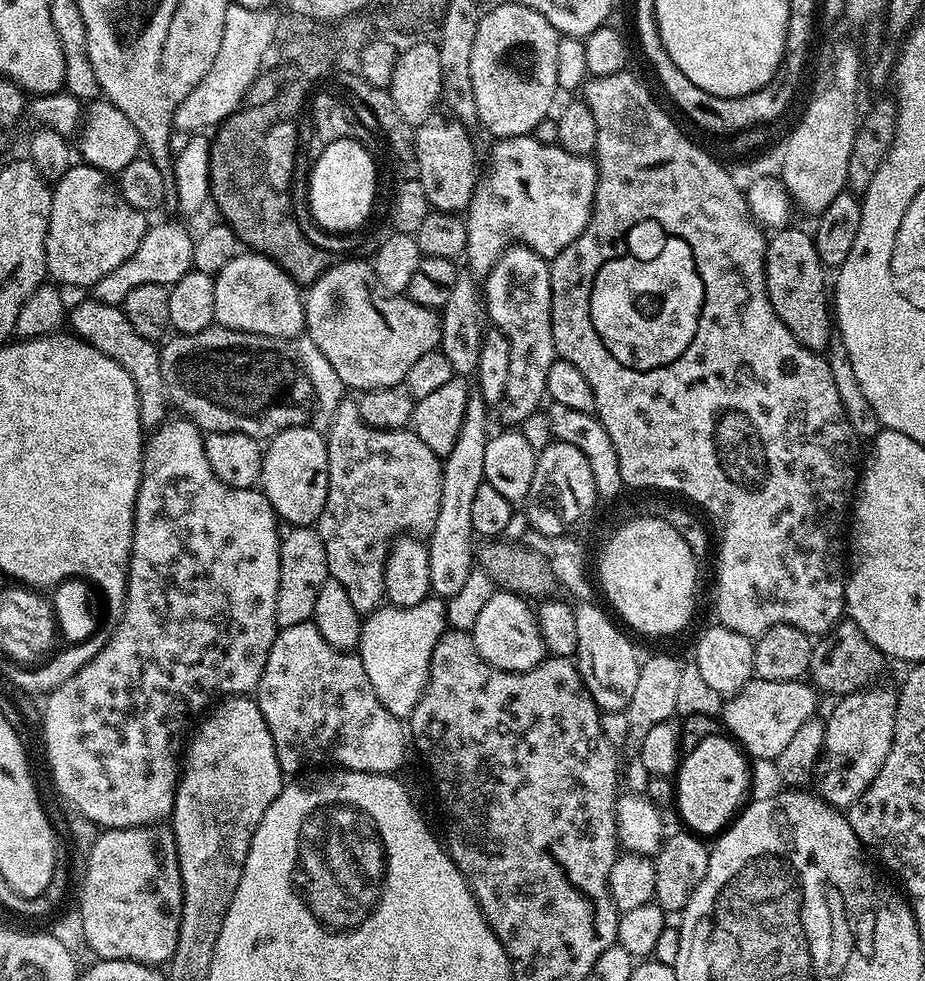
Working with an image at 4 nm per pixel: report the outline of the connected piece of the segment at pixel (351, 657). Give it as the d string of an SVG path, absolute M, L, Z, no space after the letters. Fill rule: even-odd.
M311 622L277 631L262 678L254 689L254 699L270 726L280 770L285 774L300 774L307 769L304 768L307 764L316 764L312 766L339 766L349 772L377 772L386 776L399 773L408 748L410 752L405 721L390 714L390 710L378 702L378 694L374 694L370 678L366 678L366 666L362 666L359 655L355 651L339 652L330 646Z

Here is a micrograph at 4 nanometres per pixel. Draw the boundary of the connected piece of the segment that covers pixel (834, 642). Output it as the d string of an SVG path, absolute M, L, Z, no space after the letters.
M844 618L813 643L808 676L821 693L829 692L832 698L839 698L875 685L879 681L876 679L884 672L884 663L884 653L868 641L856 623Z

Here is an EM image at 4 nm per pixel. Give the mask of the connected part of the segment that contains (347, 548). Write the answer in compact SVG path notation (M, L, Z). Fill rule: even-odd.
M352 398L344 399L338 406L332 425L326 430L326 439L328 493L326 506L322 506L322 514L314 527L322 538L322 546L326 546L329 577L346 586L354 610L366 618L385 603L384 575L394 541L408 533L431 533L442 502L442 460L430 446L426 446L426 442L422 442L422 438L418 438L416 432L408 428L378 428L368 423L360 413L359 403Z

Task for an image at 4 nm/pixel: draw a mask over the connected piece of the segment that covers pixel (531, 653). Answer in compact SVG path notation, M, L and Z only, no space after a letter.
M496 590L483 607L471 630L478 654L488 664L507 672L525 672L538 666L546 658L544 639L536 621L533 605L515 592Z

